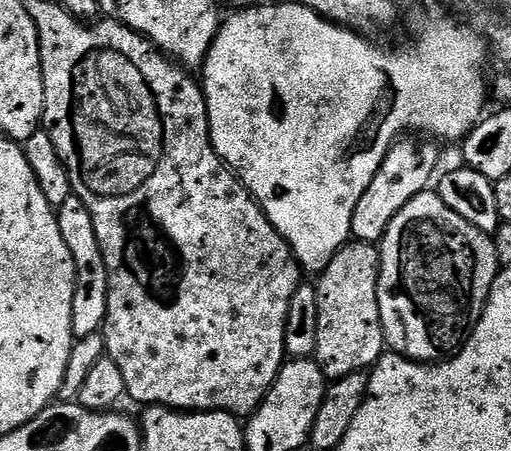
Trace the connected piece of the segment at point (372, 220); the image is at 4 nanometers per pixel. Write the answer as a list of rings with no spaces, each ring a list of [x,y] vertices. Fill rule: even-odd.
[[[402,137],[391,145],[376,177],[372,177],[372,185],[364,189],[364,197],[360,197],[356,213],[352,213],[350,234],[357,242],[381,244],[388,225],[392,225],[392,217],[396,217],[396,213],[400,213],[400,209],[404,209],[412,197],[431,186],[435,178],[434,170],[438,167],[438,147],[437,142],[423,141],[418,137]]]

